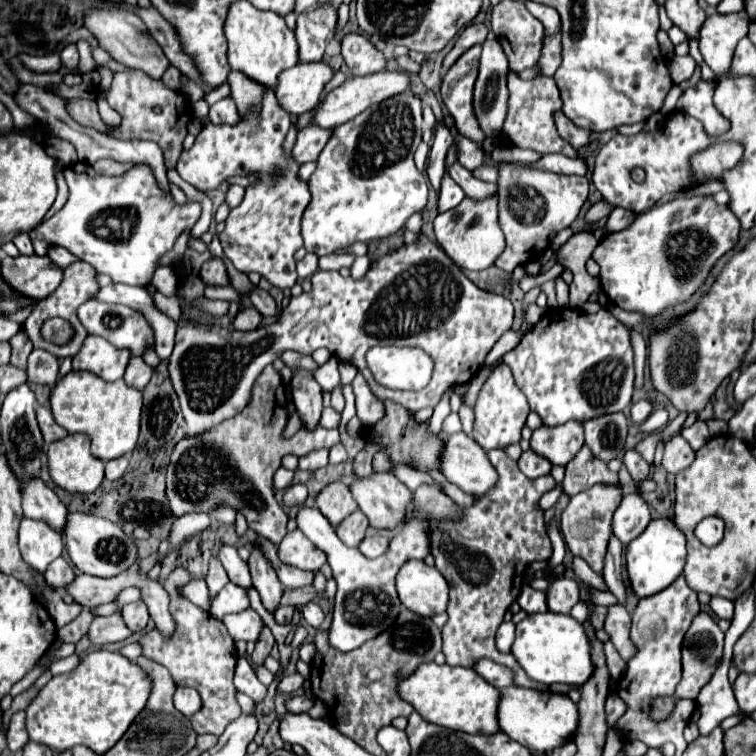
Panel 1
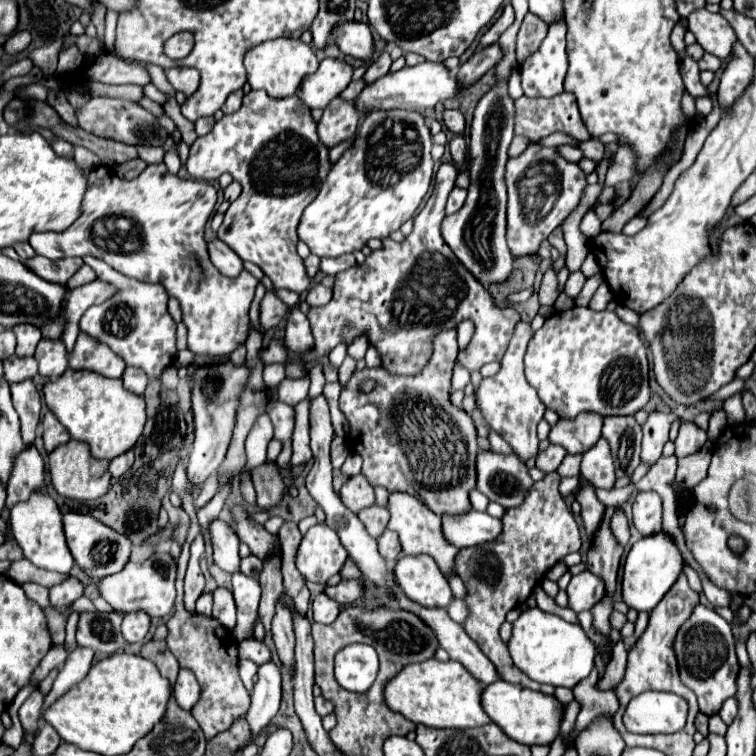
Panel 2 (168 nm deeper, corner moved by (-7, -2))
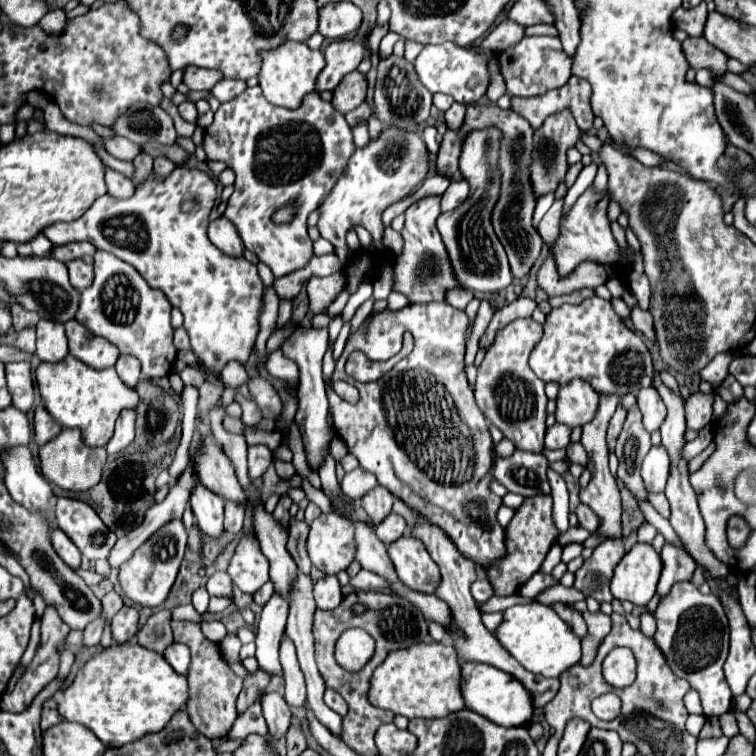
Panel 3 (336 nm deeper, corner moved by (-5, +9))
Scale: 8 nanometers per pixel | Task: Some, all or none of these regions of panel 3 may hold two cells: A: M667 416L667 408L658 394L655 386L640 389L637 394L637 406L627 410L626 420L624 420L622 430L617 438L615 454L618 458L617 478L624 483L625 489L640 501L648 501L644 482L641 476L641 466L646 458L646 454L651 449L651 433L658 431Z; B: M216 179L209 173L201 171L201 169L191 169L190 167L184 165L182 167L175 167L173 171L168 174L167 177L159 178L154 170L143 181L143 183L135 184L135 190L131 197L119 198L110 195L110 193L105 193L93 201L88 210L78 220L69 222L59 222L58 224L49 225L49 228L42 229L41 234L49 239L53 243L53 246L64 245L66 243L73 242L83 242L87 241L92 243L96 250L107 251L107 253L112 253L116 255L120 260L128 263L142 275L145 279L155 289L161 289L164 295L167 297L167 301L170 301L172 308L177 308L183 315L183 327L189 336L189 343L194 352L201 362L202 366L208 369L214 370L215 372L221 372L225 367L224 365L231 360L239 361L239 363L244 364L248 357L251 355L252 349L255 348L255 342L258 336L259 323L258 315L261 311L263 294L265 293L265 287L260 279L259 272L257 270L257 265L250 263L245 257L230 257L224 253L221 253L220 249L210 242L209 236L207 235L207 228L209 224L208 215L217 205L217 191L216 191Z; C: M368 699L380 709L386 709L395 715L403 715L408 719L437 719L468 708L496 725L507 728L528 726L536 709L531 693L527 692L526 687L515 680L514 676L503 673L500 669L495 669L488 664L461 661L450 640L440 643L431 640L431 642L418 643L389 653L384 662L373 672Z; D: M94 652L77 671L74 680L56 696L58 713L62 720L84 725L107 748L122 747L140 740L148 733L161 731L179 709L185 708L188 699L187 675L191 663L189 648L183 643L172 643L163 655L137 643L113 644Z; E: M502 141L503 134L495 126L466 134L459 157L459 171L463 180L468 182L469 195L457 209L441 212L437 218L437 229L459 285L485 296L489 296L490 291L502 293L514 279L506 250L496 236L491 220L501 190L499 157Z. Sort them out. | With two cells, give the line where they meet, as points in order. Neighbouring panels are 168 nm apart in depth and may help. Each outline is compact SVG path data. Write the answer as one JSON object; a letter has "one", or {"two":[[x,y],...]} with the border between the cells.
{"A":{"two":[[637,406],[641,414],[642,426],[650,433]]},"B":"one","C":{"two":[[462,661],[460,663],[460,690],[466,707]]},"D":{"two":[[163,655],[163,658],[178,673],[186,676]]},"E":"one"}

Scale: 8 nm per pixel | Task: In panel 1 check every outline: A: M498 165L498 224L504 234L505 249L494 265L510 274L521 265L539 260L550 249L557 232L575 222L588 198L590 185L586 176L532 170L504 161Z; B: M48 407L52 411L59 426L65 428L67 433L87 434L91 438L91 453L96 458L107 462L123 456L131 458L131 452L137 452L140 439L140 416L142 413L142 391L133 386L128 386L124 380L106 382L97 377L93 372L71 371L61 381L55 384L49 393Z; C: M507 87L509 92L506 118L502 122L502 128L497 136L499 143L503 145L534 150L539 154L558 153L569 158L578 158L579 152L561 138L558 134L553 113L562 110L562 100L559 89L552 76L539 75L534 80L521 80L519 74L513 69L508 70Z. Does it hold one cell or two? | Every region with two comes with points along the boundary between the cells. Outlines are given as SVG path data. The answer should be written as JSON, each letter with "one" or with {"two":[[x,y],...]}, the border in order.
{"A":"one","B":"one","C":"one"}

